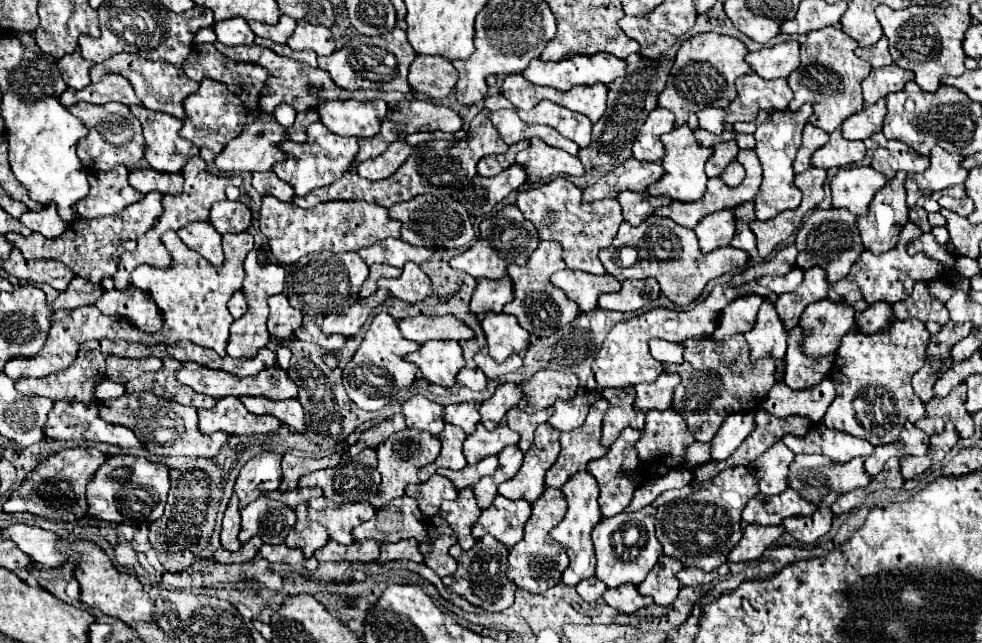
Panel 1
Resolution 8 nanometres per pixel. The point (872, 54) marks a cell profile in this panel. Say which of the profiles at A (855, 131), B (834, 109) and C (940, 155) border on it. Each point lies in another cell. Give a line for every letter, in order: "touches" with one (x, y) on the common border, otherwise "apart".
A: apart
B: touches (861, 57)
C: apart

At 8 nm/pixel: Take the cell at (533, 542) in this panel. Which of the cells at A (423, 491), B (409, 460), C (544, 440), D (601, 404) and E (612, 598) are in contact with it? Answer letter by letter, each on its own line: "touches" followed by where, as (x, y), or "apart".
A: apart
B: apart
C: touches (538, 497)
D: touches (552, 487)
E: apart

